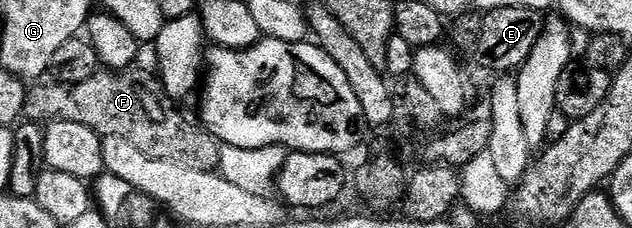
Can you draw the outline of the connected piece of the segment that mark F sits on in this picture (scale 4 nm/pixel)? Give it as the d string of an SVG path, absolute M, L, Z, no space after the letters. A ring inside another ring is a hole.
M98 70L84 82L77 84L58 84L55 82L36 82L31 85L26 94L26 106L23 119L28 122L79 122L82 126L90 126L90 130L97 132L101 138L117 136L126 138L130 146L142 150L146 158L158 158L162 162L178 162L178 166L190 166L190 170L202 170L203 172L216 172L220 167L219 140L208 131L207 128L196 124L188 116L179 112L177 101L168 96L167 91L157 79L148 72L136 72L137 70L125 70L114 72L111 70Z

